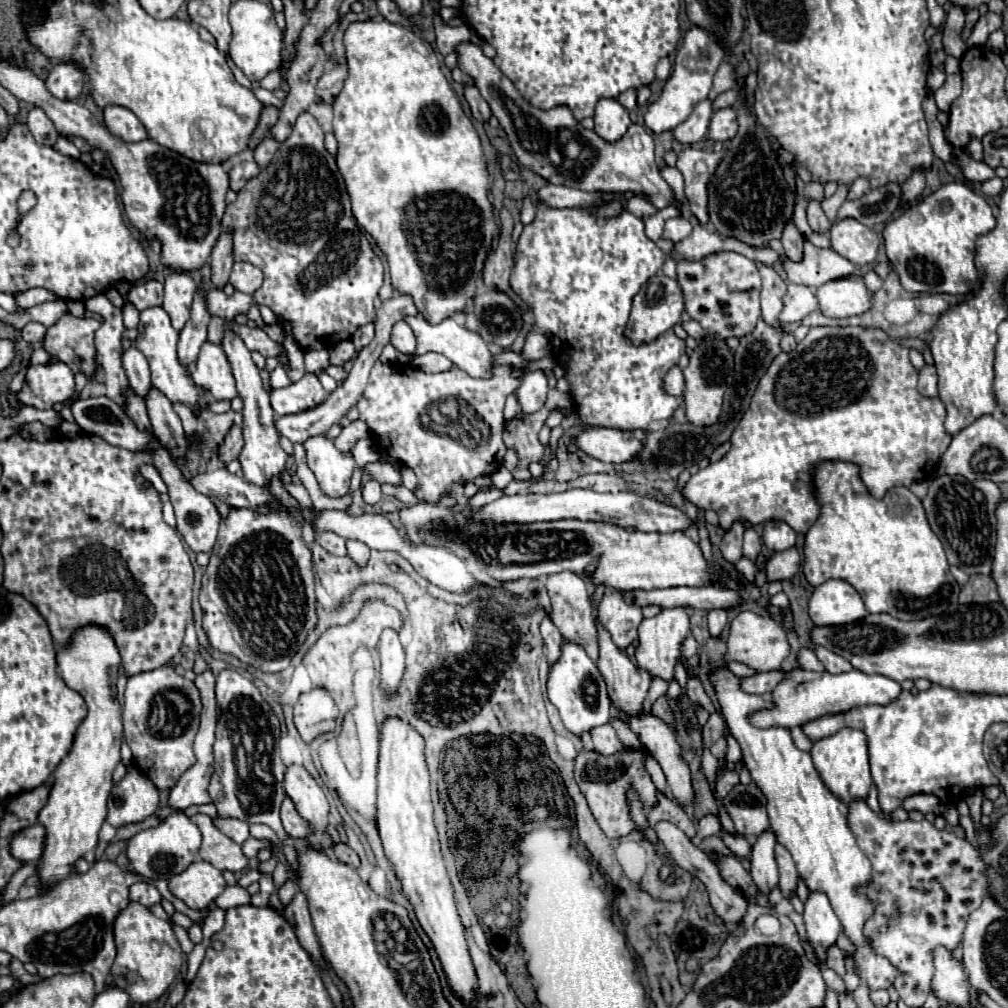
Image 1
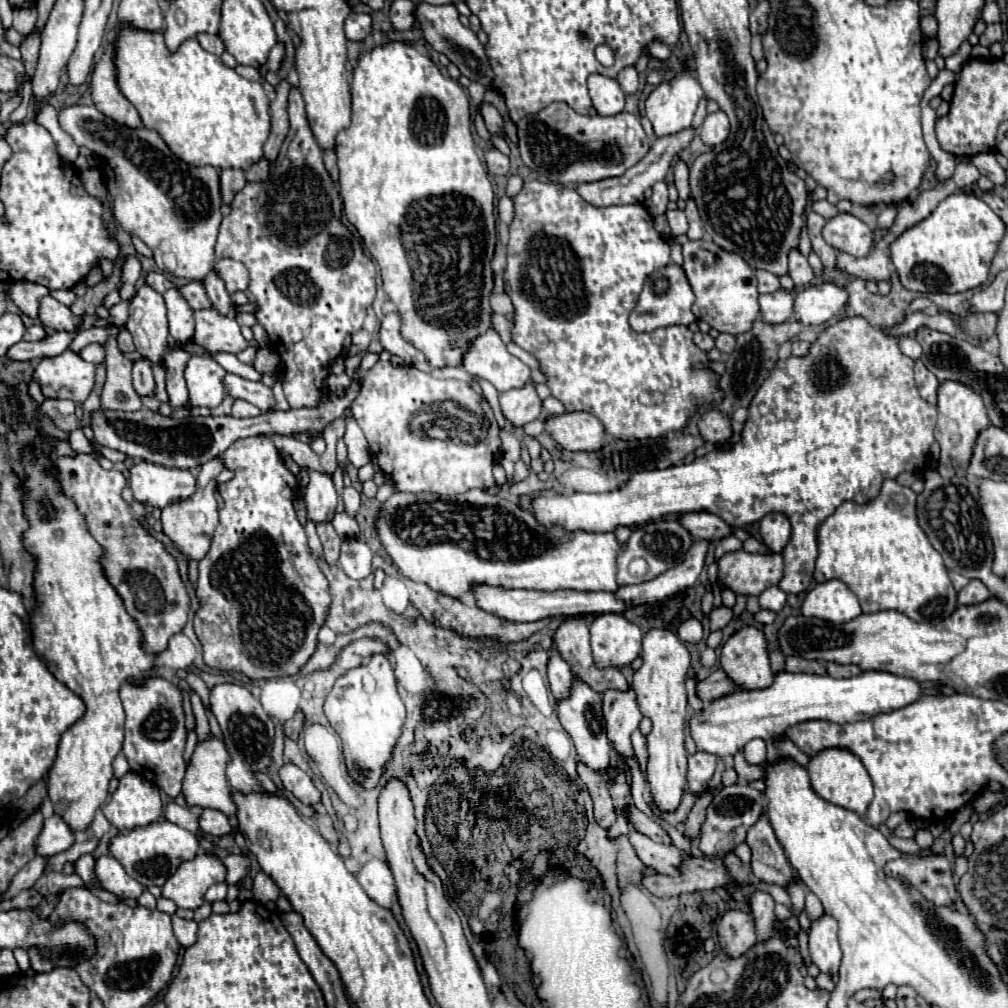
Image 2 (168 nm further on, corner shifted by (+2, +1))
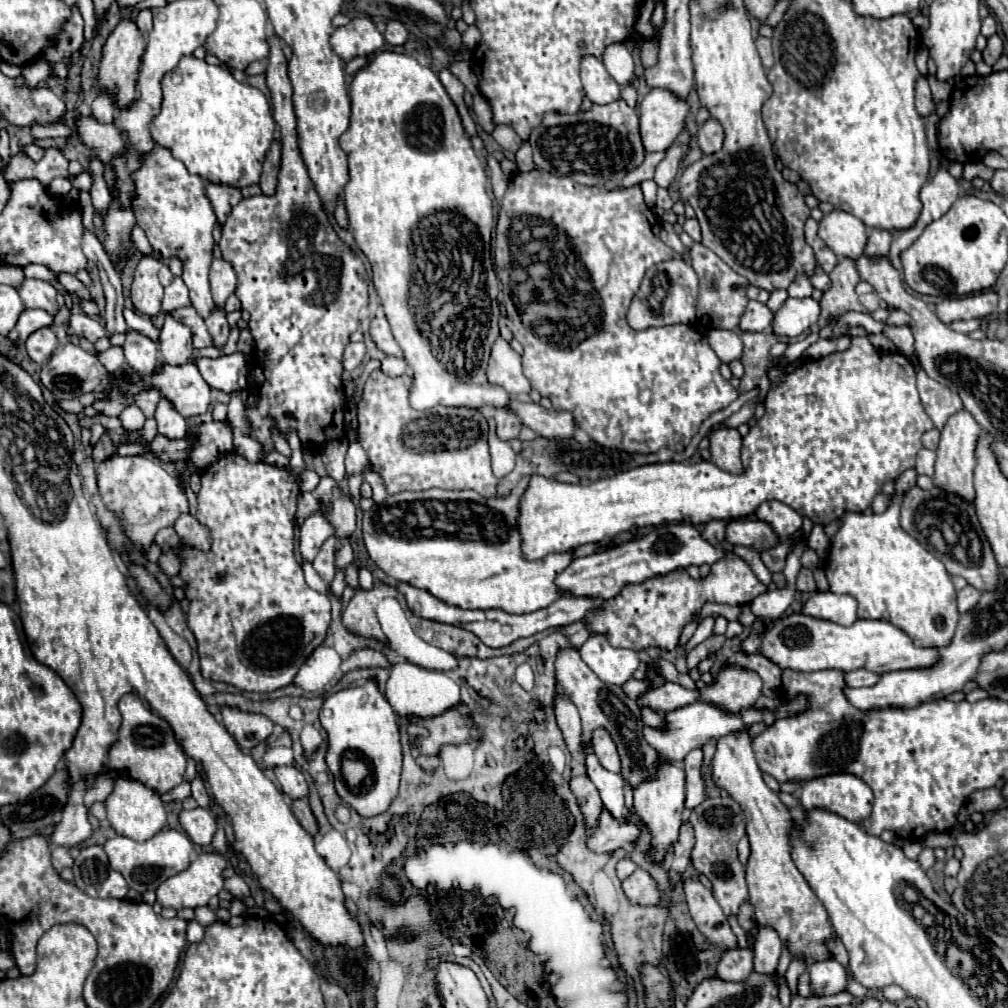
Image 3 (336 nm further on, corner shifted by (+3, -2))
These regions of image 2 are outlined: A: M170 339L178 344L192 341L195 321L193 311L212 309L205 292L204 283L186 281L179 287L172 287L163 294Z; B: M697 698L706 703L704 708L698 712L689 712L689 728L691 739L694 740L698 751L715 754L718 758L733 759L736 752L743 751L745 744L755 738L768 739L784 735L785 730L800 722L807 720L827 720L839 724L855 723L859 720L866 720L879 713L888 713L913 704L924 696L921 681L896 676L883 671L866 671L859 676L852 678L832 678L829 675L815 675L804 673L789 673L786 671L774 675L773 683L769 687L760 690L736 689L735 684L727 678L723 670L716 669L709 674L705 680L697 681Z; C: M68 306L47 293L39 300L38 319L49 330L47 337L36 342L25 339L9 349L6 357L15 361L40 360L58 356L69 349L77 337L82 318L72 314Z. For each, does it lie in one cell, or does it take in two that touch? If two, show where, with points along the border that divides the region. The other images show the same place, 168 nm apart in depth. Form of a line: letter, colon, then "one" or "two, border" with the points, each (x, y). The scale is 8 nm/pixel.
A: two, border (177, 287), (177, 292), (194, 310)
B: two, border (736, 689), (712, 699), (706, 704)
C: two, border (77, 331), (74, 329), (63, 329), (49, 332)

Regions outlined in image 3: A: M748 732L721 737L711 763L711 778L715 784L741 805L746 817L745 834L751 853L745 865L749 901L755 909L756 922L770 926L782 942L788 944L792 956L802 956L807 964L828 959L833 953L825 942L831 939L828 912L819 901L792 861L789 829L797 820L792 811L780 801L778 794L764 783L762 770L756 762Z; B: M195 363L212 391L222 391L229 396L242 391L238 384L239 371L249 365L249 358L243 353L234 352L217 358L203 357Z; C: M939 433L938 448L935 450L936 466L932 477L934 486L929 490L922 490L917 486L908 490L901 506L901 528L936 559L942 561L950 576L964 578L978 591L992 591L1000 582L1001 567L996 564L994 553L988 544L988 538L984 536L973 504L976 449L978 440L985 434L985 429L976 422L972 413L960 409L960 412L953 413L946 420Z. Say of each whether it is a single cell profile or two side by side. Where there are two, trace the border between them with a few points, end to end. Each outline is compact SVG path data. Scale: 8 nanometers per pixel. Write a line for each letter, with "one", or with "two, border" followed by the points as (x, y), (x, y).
A: one
B: one
C: two, border (934, 486), (939, 486), (972, 502)

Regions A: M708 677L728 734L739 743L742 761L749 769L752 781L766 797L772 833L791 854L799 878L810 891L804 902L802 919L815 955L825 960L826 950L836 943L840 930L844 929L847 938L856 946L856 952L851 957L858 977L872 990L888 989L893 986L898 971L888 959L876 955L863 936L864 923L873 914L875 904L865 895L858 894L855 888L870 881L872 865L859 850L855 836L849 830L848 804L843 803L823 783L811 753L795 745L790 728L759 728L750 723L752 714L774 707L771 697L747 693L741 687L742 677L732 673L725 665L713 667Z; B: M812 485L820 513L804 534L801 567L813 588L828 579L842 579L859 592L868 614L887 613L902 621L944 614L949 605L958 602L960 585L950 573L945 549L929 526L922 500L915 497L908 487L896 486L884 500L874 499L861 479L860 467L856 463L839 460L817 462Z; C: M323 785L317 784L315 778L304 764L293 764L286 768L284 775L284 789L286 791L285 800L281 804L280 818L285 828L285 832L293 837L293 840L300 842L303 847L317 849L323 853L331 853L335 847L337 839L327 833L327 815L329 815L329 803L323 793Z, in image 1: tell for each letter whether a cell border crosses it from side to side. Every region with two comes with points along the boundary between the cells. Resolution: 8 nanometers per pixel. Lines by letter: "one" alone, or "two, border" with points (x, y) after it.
A: two, border (810, 892), (812, 890), (820, 890), (828, 898), (842, 928)
B: one
C: two, border (285, 796), (290, 799), (296, 812), (307, 823), (309, 830), (299, 841)

